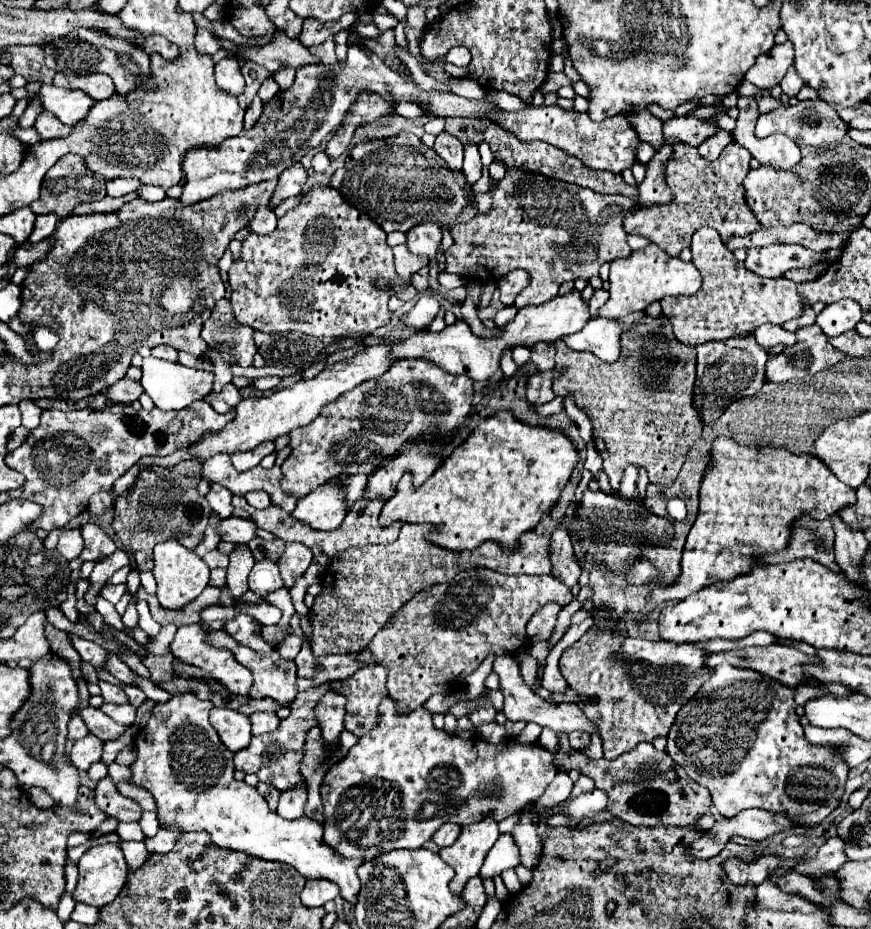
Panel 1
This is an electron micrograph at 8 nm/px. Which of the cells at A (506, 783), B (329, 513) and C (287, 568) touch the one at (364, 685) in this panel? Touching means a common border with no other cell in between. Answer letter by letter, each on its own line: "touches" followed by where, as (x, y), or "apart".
A: touches (377, 718)
B: apart
C: apart

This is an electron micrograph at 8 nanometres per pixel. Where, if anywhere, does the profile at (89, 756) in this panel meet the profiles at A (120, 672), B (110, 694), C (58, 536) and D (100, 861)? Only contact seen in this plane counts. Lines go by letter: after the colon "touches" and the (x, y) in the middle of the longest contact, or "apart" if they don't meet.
A: apart
B: apart
C: apart
D: apart

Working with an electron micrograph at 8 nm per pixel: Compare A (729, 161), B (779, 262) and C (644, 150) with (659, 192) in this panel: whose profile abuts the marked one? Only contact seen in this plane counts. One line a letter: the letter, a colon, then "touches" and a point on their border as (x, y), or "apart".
A: touches (665, 184)
B: apart
C: touches (652, 156)

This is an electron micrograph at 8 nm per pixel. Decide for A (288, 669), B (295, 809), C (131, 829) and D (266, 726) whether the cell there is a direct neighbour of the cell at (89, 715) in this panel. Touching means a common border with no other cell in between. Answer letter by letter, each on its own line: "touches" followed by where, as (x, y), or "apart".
A: apart
B: apart
C: apart
D: apart

